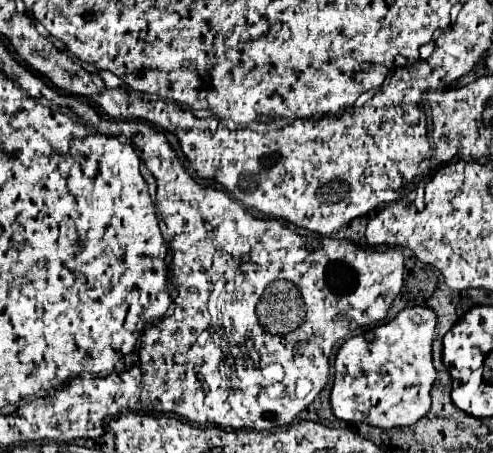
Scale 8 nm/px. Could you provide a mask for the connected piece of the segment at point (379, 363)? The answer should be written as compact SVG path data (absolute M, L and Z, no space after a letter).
M411 306L411 308L405 308L403 312L399 312L391 322L387 324L381 324L373 330L373 338L365 338L363 334L359 336L353 336L349 340L343 342L343 346L339 348L337 356L335 356L335 380L333 380L333 390L331 390L331 406L333 406L333 414L345 422L365 422L365 424L371 424L371 426L379 426L379 428L395 428L395 426L411 426L415 424L419 418L423 418L429 410L431 410L431 386L436 380L437 370L433 366L433 360L431 360L431 342L433 342L433 332L435 332L435 324L437 324L437 314L427 308L427 306Z

